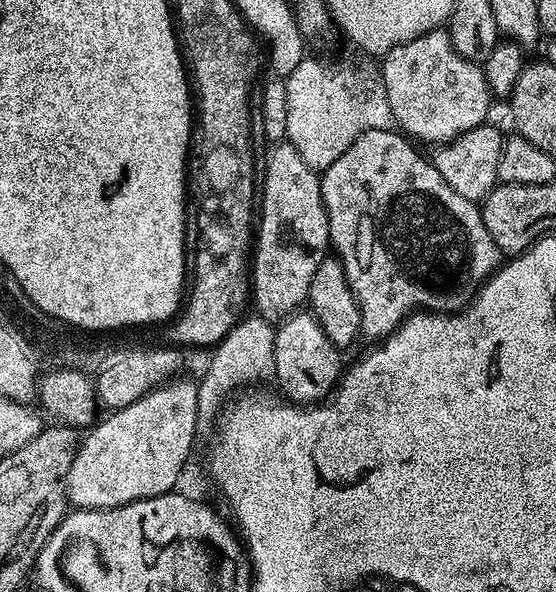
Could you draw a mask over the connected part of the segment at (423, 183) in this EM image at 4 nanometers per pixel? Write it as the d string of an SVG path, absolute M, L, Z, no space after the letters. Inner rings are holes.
M369 129L321 172L319 184L329 221L329 247L343 266L359 306L362 338L370 341L386 339L408 315L420 309L440 313L462 311L501 266L501 252L493 237L489 237L489 229L485 229L482 210L461 197L461 193L453 193L445 185L445 177L437 173L434 162L419 155L418 149L398 130Z

